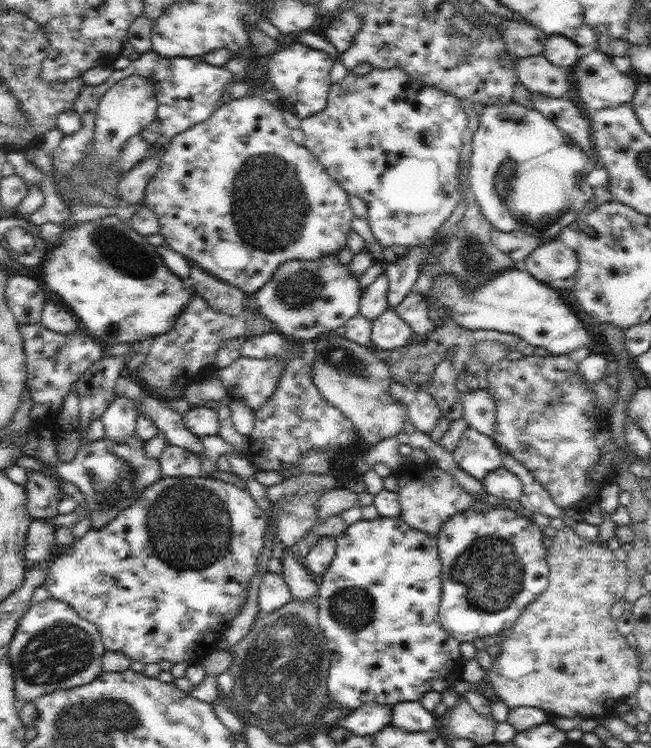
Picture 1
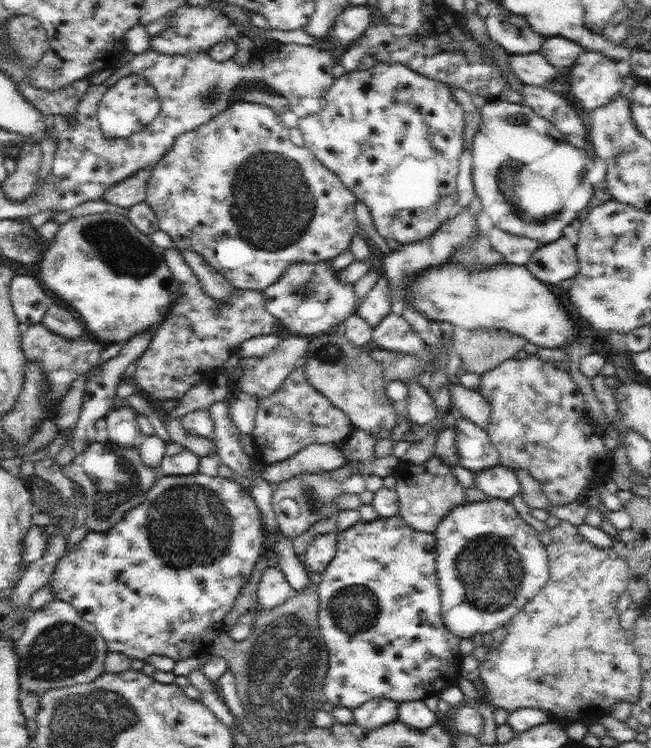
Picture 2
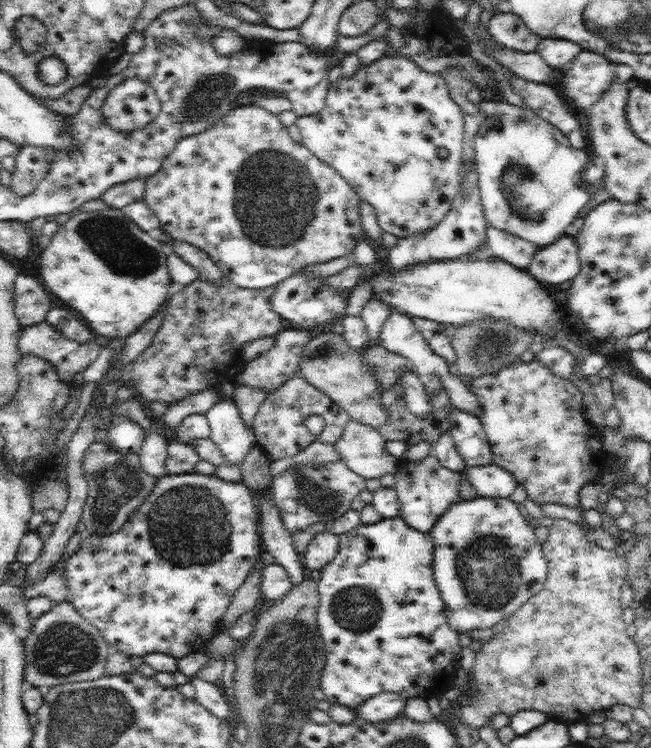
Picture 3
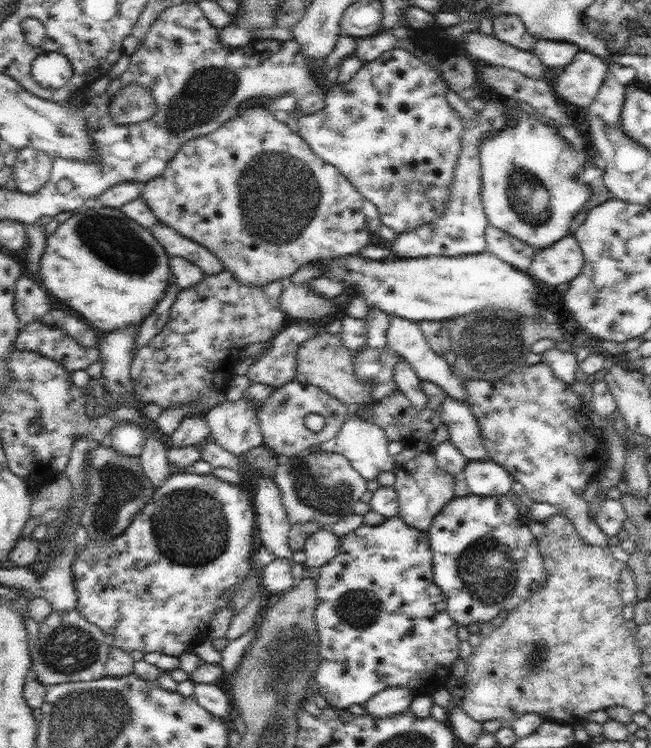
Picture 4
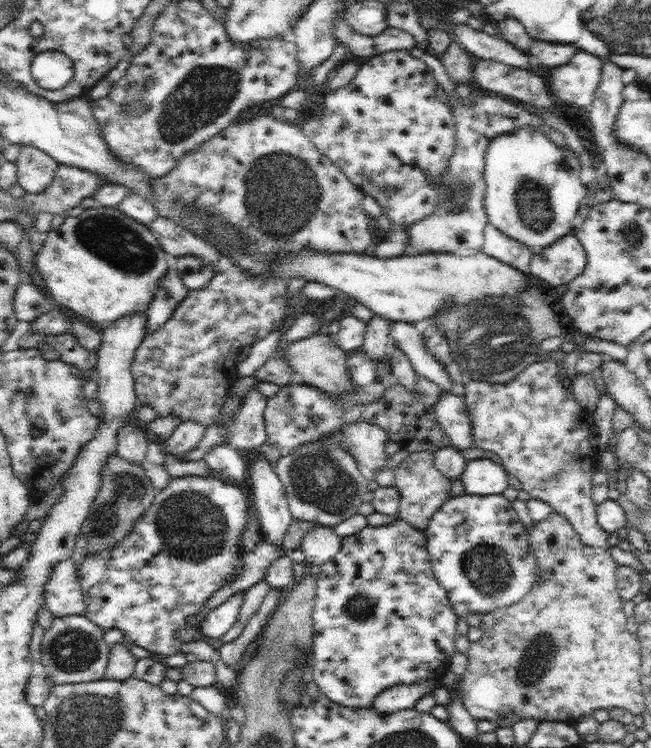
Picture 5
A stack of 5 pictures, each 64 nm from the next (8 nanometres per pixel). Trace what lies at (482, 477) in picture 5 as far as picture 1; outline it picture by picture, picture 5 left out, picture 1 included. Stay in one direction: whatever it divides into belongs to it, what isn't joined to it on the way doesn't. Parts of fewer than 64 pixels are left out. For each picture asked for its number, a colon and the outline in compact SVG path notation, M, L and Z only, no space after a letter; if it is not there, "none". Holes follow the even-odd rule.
1: M497 468L493 472L489 472L481 484L485 486L485 492L491 494L491 496L497 496L497 498L503 498L503 500L509 500L513 504L517 504L517 500L521 498L523 494L523 484L521 480L509 472L507 468Z
2: M495 466L495 468L487 468L483 472L473 472L473 474L475 474L475 486L485 496L511 500L517 492L521 492L521 484L515 472L505 466Z
3: M485 464L485 466L465 466L465 476L469 484L475 488L477 496L485 498L509 498L519 486L511 472L497 464Z
4: M491 460L467 462L463 478L469 492L477 496L489 496L489 494L507 496L507 492L511 490L511 482L515 482L513 476L503 466Z

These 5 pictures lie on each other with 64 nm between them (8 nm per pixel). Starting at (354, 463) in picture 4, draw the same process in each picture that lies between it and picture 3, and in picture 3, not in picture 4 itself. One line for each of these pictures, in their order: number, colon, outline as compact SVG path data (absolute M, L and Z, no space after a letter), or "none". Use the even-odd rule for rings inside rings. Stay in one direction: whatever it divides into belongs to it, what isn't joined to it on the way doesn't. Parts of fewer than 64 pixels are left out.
3: M353 418L347 420L345 430L337 442L333 442L335 450L343 456L347 468L359 474L363 480L381 478L381 474L395 474L399 466L399 458L391 456L385 450L387 440L383 440L381 430L365 428L357 424Z

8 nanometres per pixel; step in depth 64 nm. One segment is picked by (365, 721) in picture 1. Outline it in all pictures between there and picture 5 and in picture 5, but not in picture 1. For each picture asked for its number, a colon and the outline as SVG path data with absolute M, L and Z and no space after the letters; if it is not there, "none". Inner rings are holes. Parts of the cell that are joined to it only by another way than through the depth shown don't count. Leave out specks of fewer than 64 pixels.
2: M369 700L357 708L351 708L353 724L357 724L365 730L381 728L381 726L397 720L397 706L399 704L391 702L391 700Z
3: M379 692L377 696L365 700L359 708L355 716L361 716L363 720L367 720L367 724L379 724L379 722L389 722L397 716L401 716L403 708L405 708L405 698L401 698L399 694L383 694Z
4: M387 688L377 692L367 704L365 712L373 718L391 718L397 712L409 710L409 704L415 700L415 694L407 688Z
5: M419 682L419 684L407 684L407 686L391 686L385 688L383 692L379 692L377 698L373 698L373 710L377 710L379 714L393 714L399 710L415 710L415 702L431 696L431 692L435 688L439 688L441 684L433 684L433 682Z

